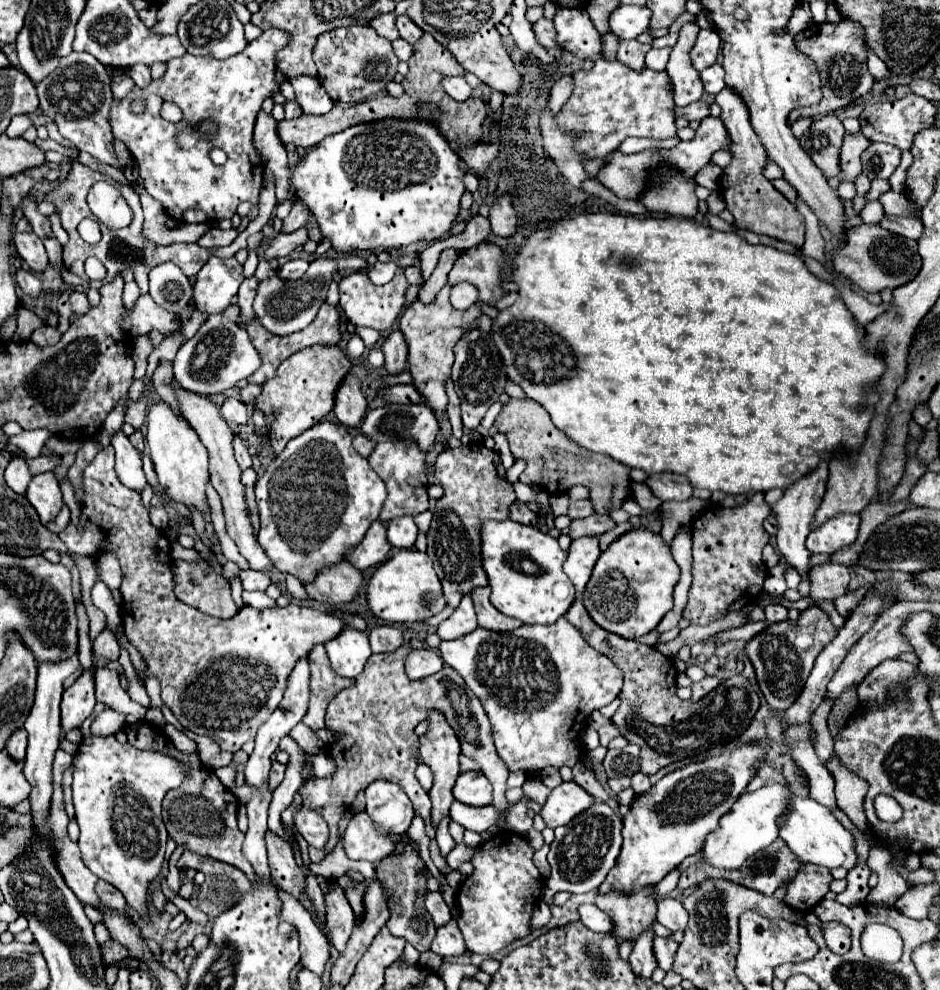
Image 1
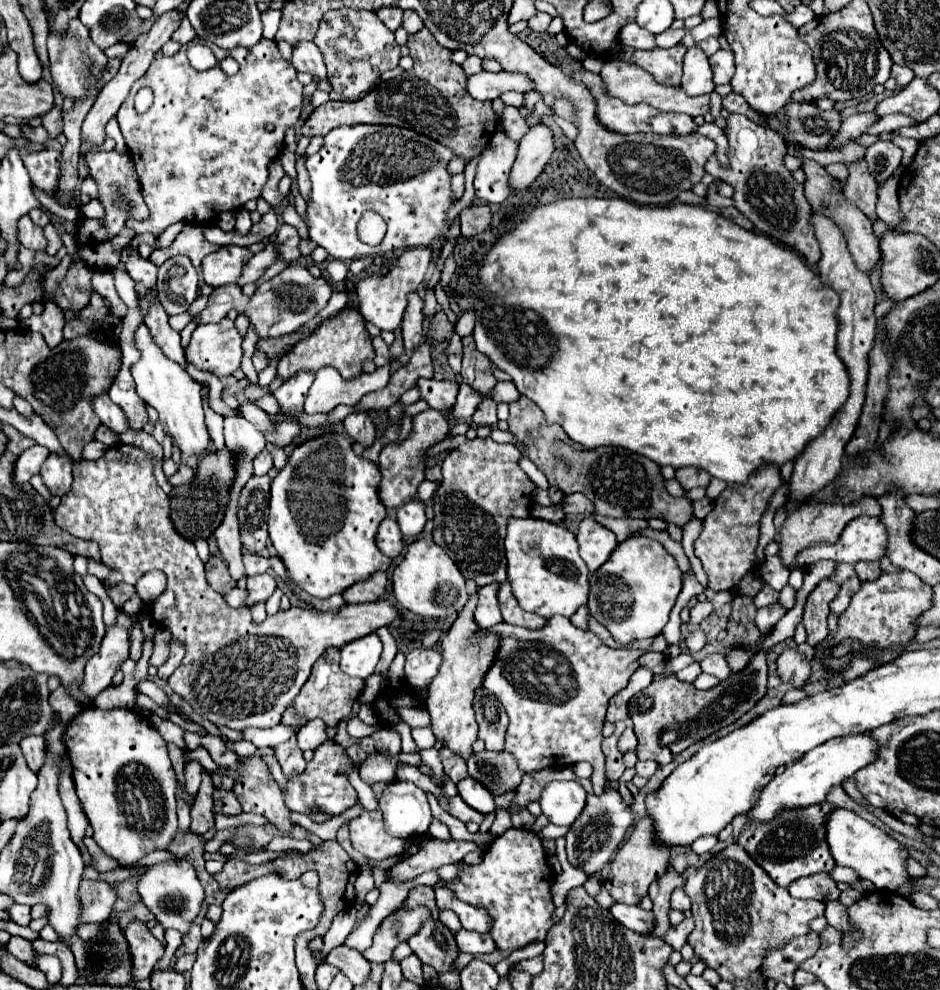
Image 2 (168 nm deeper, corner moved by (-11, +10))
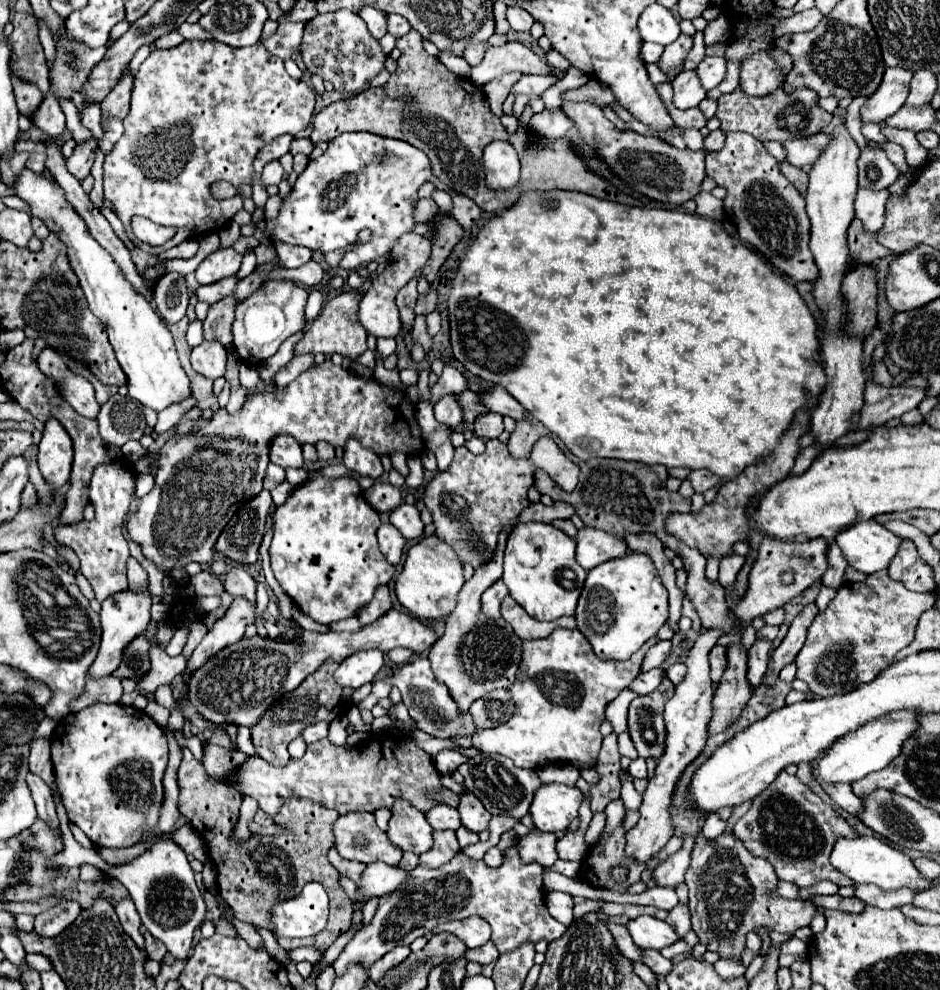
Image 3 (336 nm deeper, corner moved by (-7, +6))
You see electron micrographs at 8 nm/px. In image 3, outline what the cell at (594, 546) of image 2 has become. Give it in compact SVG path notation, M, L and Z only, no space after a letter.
M580 528L576 536L576 562L584 570L592 570L594 566L608 562L612 558L620 558L628 552L628 546L622 538L616 538L604 530L596 528Z

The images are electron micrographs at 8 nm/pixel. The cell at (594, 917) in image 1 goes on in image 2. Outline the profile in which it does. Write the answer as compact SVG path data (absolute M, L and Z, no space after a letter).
M614 904L610 908L612 916L624 924L628 930L634 930L636 934L650 934L652 932L652 918L650 910L642 910L640 906L628 906L628 904Z

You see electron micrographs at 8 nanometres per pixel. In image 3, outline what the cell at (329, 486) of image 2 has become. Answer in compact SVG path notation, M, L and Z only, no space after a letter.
M308 470L308 478L294 488L288 500L282 506L276 506L272 514L274 536L270 544L270 558L274 576L284 592L320 624L356 616L356 612L372 600L376 586L388 584L396 572L378 550L376 530L380 526L380 516L372 506L368 506L360 490L358 480L350 476L326 478L318 474L318 470Z

